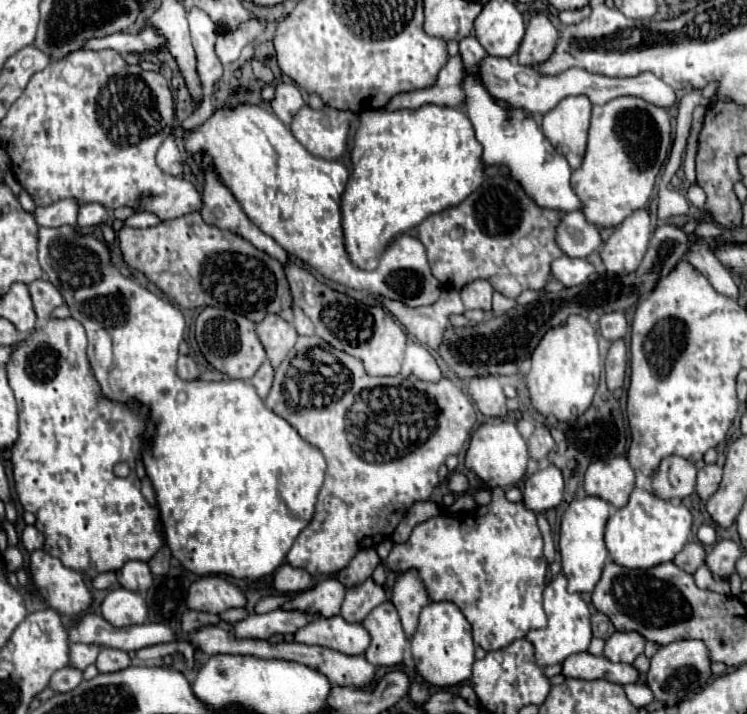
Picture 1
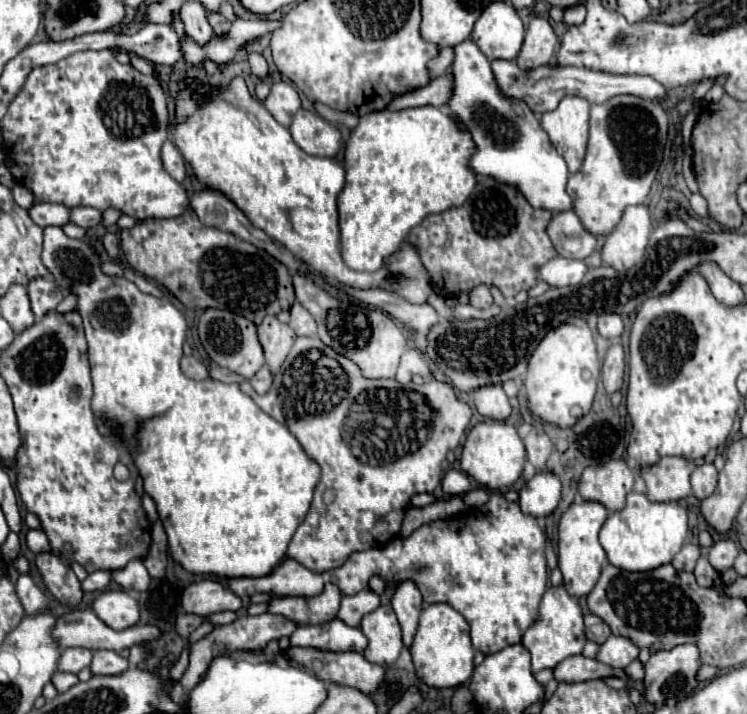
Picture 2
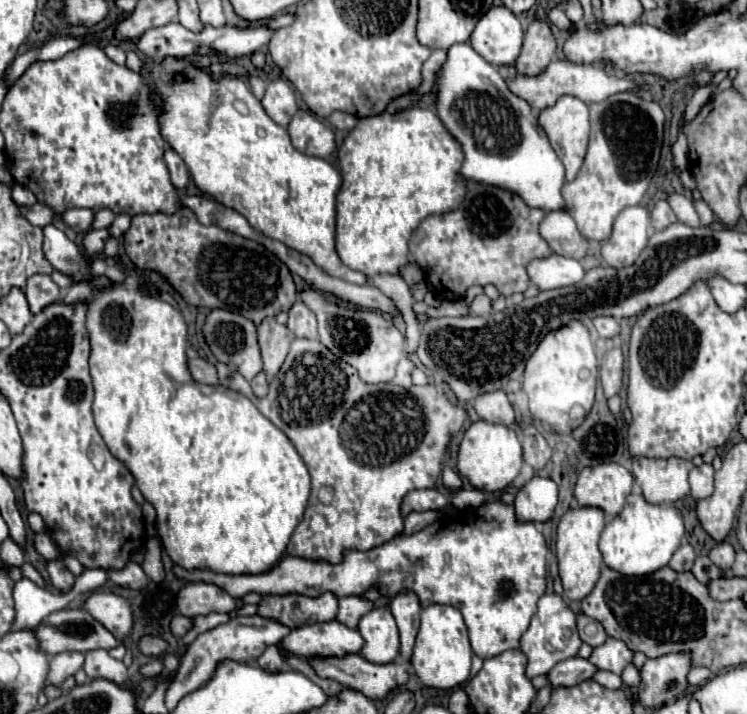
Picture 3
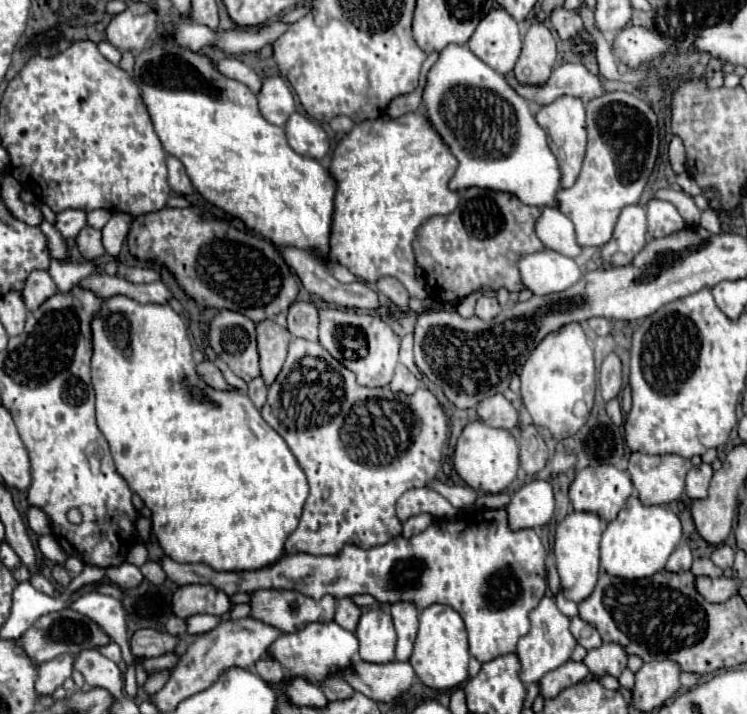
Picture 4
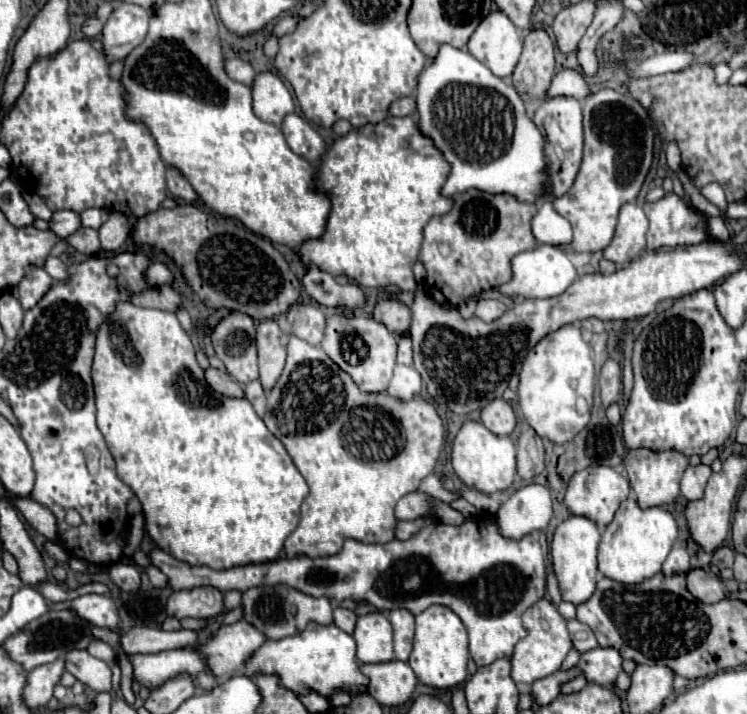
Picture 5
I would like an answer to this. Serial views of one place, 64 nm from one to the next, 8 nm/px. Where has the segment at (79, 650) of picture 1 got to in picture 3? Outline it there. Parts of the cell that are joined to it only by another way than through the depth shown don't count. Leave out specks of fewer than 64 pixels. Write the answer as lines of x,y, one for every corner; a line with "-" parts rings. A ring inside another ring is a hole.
62,652
50,660
50,670
44,686
62,686
68,676
74,676
84,662
82,652

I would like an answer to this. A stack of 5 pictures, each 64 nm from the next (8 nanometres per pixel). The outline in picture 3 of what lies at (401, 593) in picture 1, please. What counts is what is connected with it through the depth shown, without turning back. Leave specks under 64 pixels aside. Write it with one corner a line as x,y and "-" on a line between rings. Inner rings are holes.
408,592
404,596
394,596
390,608
400,630
400,656
408,660
412,656
414,640
420,626
420,602
416,600
416,596
412,596
412,592

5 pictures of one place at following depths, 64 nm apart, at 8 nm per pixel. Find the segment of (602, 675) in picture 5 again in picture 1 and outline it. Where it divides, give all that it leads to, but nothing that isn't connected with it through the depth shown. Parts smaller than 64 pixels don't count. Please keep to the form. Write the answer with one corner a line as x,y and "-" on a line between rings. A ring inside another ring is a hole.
614,632
604,646
604,658
608,658
610,662
624,662
624,664
632,664
636,656
640,656
644,652
644,644
646,640
640,640
640,636
636,636
636,632

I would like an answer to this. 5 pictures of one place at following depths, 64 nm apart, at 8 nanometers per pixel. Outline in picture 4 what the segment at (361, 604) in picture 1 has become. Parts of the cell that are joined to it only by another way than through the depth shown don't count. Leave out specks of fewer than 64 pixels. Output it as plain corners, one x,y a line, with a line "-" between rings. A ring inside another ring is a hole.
344,598
344,600
338,602
336,616
334,616
336,624
340,624
342,628
346,628
348,632
354,632
356,624
358,624
358,618
360,618
360,608
354,606
350,598

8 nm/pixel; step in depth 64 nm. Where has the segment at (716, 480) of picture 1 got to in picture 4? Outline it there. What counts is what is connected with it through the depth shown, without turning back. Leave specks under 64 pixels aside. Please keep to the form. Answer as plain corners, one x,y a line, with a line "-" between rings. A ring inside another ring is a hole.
700,464
698,468
690,468
686,474
686,496
688,498
704,498
708,494
708,482
712,478
712,466

